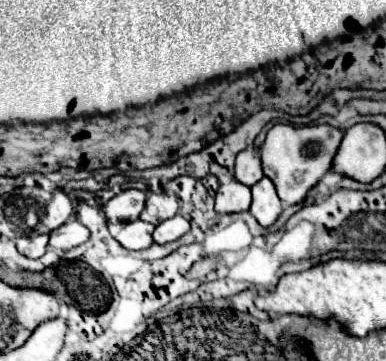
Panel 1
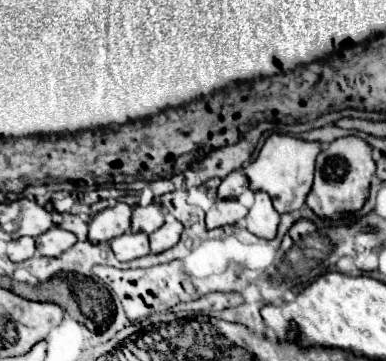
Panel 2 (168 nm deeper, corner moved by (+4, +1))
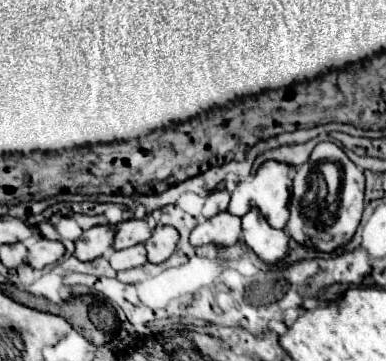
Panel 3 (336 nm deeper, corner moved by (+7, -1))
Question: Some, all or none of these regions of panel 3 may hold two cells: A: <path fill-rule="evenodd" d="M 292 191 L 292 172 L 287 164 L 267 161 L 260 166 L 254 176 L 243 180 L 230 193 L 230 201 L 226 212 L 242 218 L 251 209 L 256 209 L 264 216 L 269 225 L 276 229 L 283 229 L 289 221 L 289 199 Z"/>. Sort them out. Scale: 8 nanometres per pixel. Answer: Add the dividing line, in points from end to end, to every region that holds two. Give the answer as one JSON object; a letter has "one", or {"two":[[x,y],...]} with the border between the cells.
{"A":"one"}

